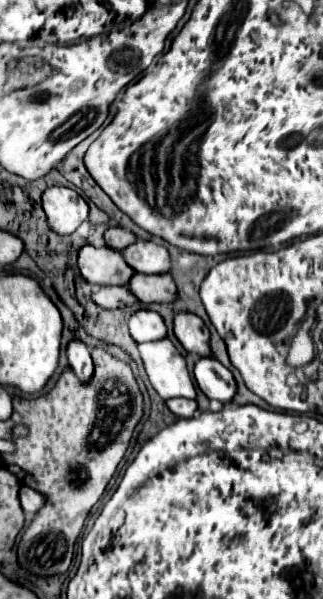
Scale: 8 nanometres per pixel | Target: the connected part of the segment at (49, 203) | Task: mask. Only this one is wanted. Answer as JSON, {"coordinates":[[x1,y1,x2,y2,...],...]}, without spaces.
{"coordinates":[[48,188,42,196,42,206,48,216,50,228,60,236,72,234,88,218,88,204,72,188]]}

